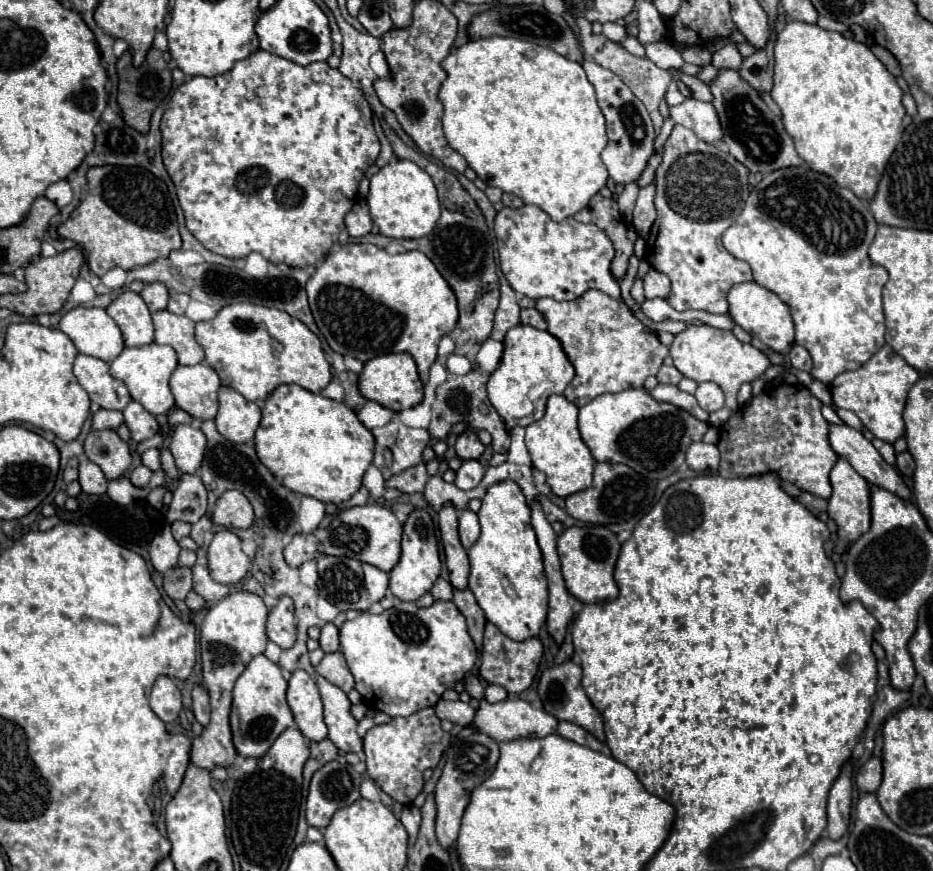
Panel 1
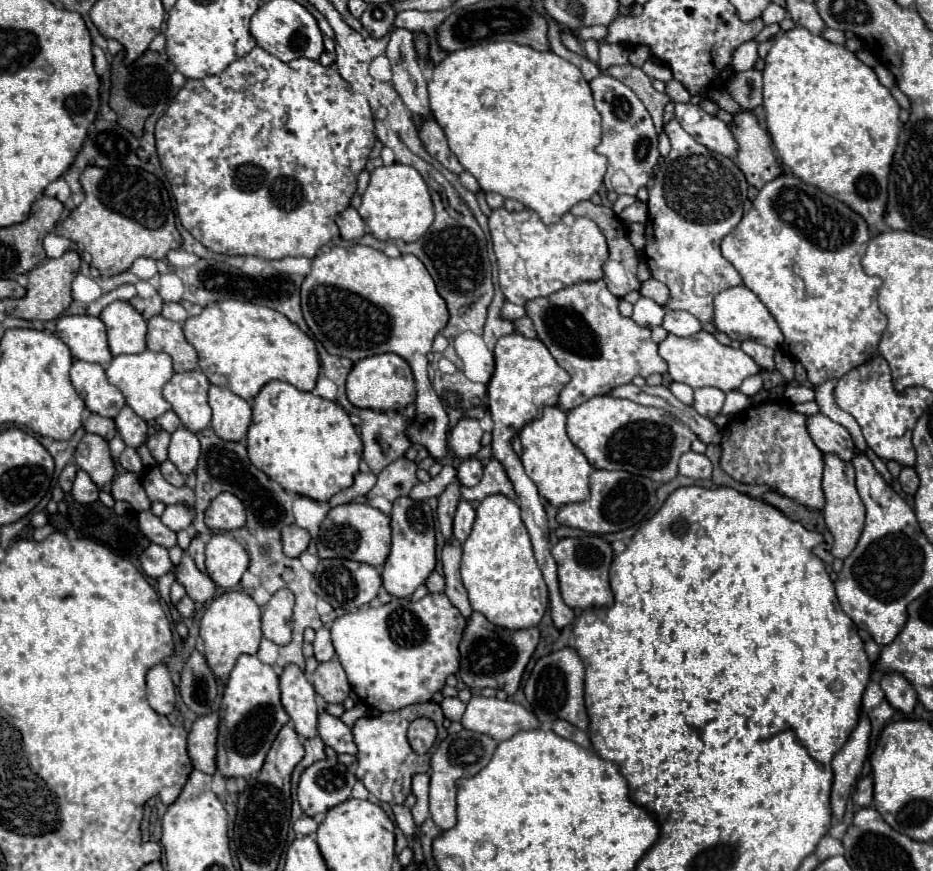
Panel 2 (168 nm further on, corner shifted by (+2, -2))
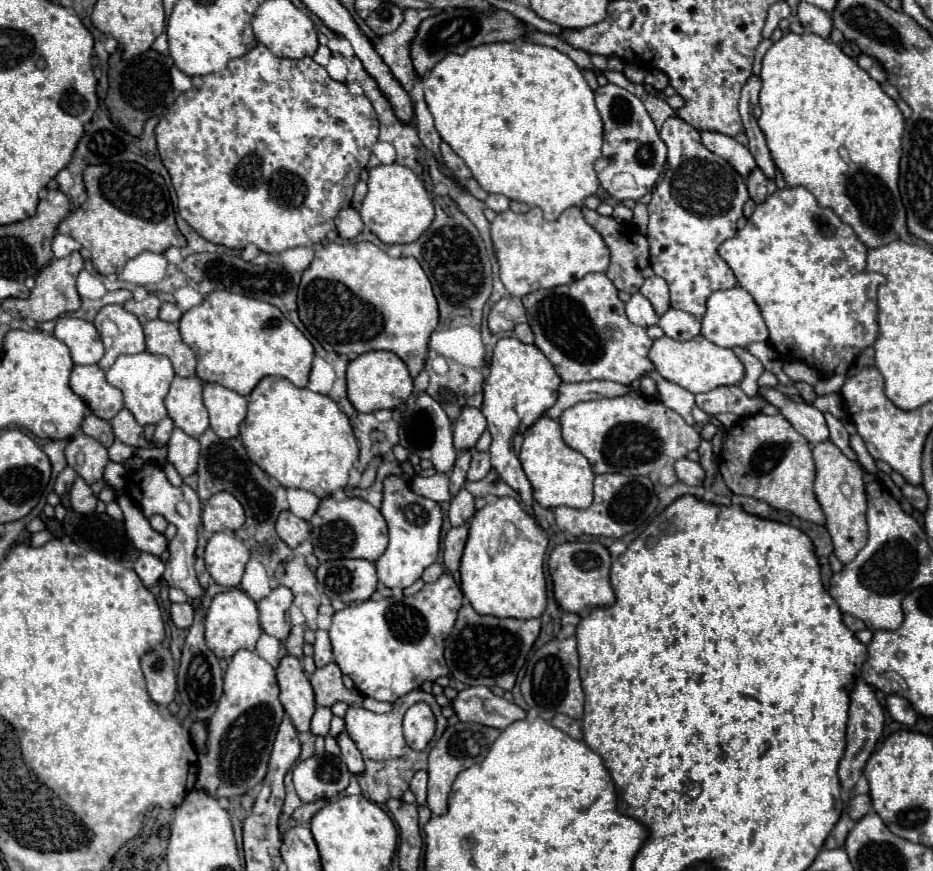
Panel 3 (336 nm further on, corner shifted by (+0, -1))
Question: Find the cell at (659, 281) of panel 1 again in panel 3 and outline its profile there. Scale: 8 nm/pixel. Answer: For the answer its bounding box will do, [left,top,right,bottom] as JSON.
[639,276,669,316]

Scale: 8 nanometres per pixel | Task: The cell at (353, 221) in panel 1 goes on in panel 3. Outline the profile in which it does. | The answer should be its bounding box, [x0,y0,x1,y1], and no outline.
[335,208,363,240]

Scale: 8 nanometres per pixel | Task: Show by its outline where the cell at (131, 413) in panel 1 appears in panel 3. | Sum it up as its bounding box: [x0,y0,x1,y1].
[111,408,147,448]

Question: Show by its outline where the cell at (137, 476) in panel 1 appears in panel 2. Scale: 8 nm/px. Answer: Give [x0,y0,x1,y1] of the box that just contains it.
[111,473,151,511]

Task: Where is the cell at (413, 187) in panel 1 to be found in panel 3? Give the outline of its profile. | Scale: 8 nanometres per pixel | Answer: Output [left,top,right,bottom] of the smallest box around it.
[359,164,433,244]

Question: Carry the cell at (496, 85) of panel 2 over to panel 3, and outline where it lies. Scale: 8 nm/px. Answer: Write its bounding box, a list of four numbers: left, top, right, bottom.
[421,40,603,222]

